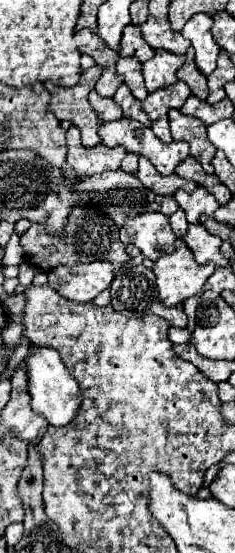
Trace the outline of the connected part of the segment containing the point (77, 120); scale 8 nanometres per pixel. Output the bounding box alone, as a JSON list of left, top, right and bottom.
[44,66,102,148]

